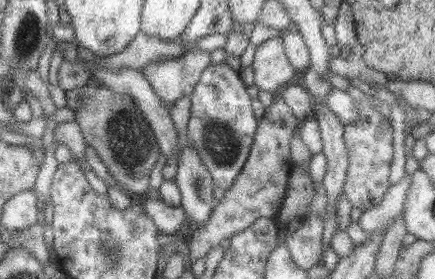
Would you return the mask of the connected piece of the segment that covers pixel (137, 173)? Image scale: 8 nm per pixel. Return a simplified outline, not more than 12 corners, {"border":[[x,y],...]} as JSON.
{"border":[[100,80],[66,91],[87,146],[144,197],[160,157],[132,98]]}

